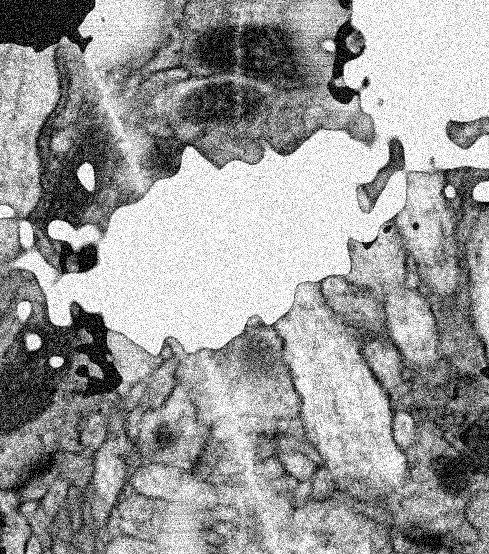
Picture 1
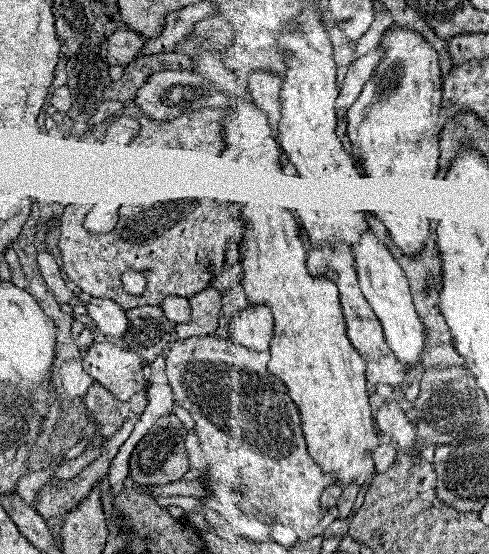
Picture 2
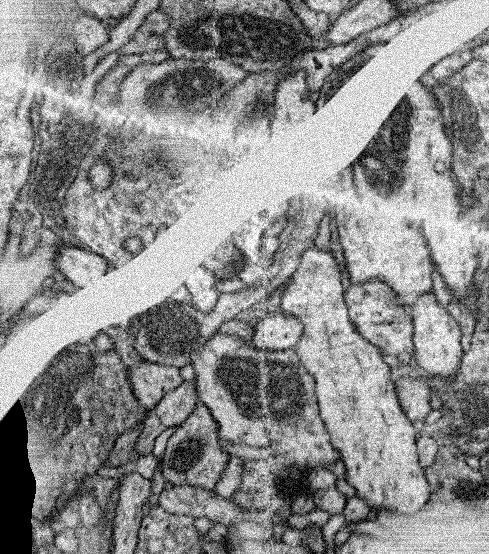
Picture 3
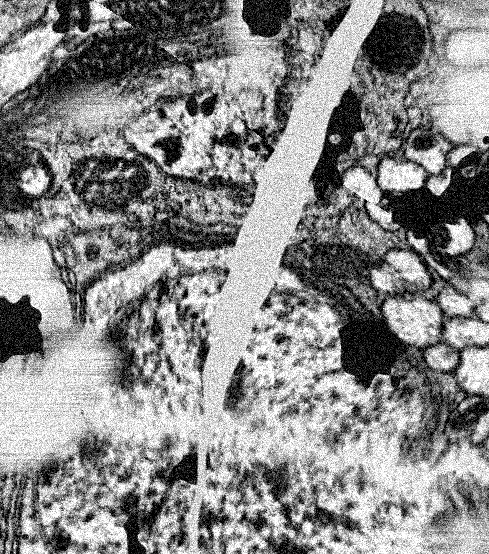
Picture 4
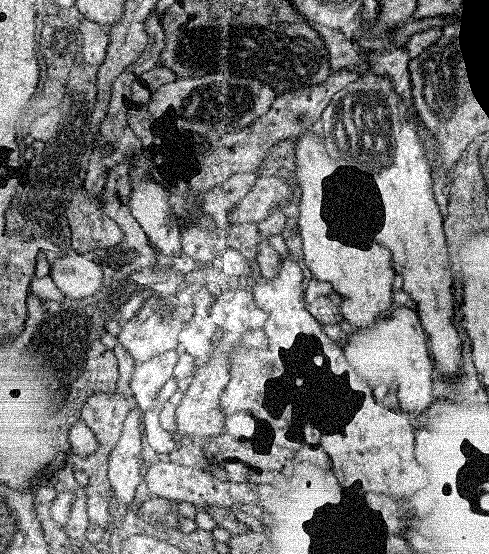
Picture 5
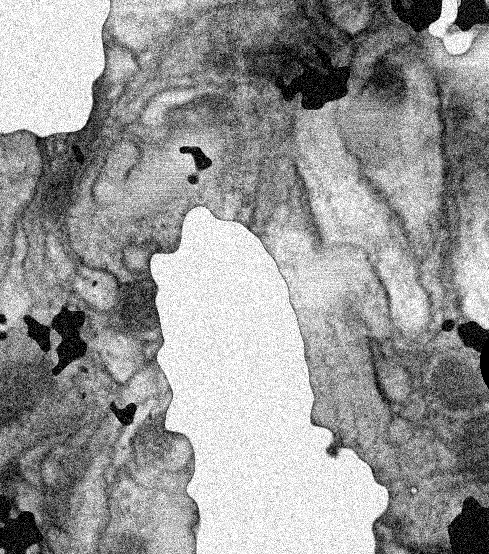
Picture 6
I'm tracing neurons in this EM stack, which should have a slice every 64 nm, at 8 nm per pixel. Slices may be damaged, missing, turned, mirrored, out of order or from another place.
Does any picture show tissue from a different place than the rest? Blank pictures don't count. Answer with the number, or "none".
4

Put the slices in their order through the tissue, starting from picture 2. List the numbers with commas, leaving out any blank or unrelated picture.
2, 6, 3, 1, 5

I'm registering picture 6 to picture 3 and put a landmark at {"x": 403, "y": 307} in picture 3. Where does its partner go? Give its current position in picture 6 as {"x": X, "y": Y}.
{"x": 376, "y": 283}

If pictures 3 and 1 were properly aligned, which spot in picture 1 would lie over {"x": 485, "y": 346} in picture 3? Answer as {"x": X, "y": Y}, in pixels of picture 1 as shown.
{"x": 456, "y": 315}

